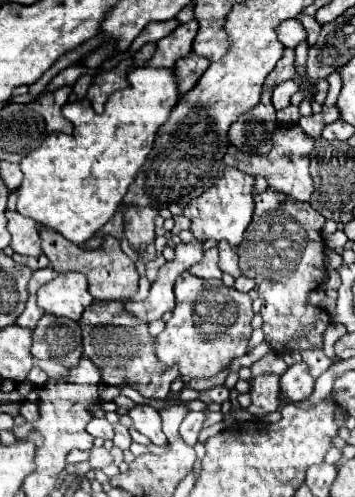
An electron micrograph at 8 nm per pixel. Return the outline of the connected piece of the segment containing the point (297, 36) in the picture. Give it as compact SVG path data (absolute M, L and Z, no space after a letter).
M296 18L278 24L278 40L286 48L296 48L304 38L306 38L306 30L304 30L304 26Z

